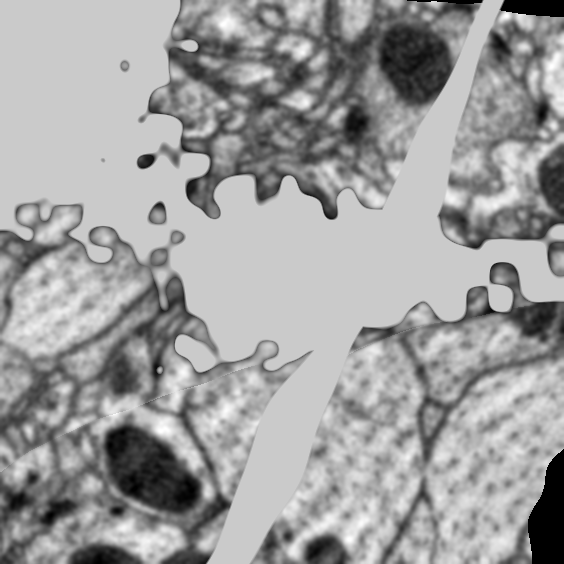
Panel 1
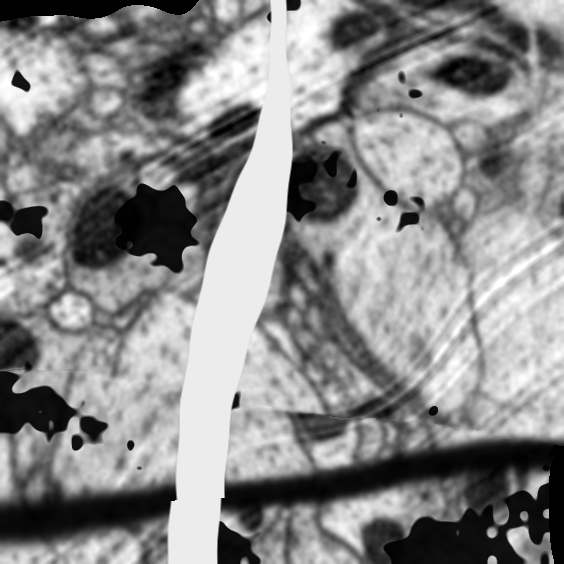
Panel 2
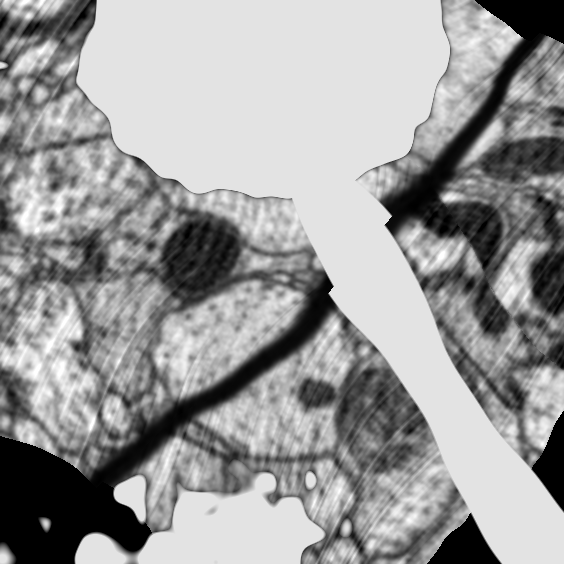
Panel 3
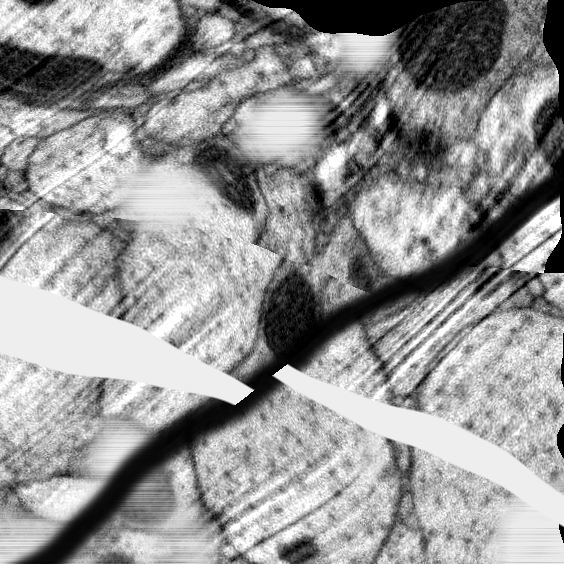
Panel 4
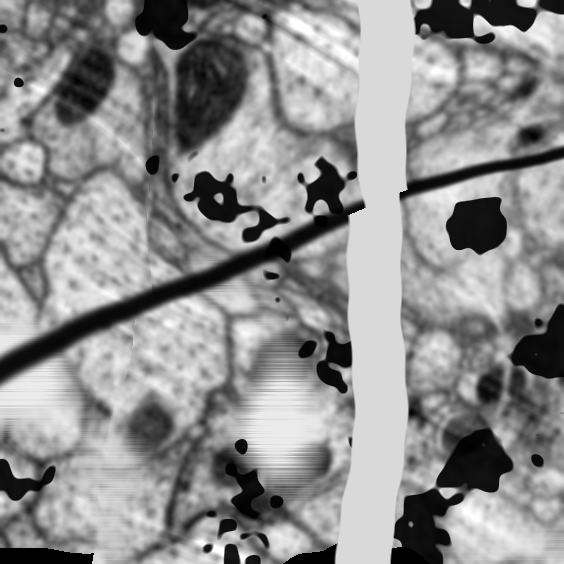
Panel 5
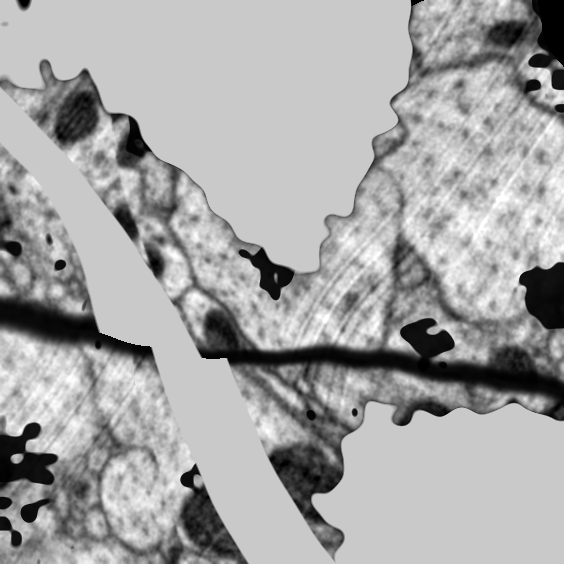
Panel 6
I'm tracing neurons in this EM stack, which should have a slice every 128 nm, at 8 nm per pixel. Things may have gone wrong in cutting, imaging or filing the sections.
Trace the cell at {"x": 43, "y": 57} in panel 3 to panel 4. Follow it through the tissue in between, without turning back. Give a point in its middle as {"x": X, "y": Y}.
{"x": 212, "y": 31}

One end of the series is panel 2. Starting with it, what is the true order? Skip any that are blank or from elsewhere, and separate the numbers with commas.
2, 6, 5, 1, 4, 3

